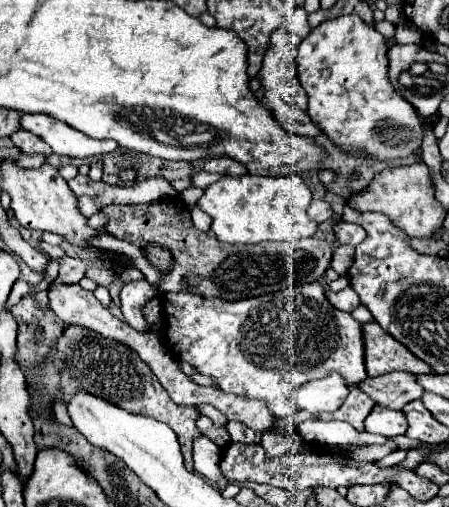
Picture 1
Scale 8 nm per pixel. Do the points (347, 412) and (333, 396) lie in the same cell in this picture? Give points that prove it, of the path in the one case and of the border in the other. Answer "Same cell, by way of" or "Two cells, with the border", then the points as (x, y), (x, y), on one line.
Two cells, with the border (317, 418), (320, 414), (332, 413), (338, 410), (348, 397), (350, 390)

